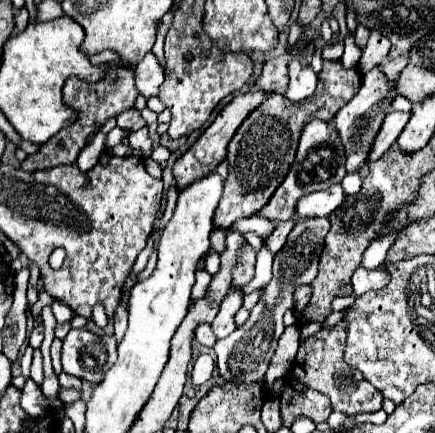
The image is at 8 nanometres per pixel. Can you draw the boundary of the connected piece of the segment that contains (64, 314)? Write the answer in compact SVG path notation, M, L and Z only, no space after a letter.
M62 302L52 304L52 314L54 314L58 324L64 324L64 322L68 322L72 318L72 310L68 310L68 306L64 306Z

